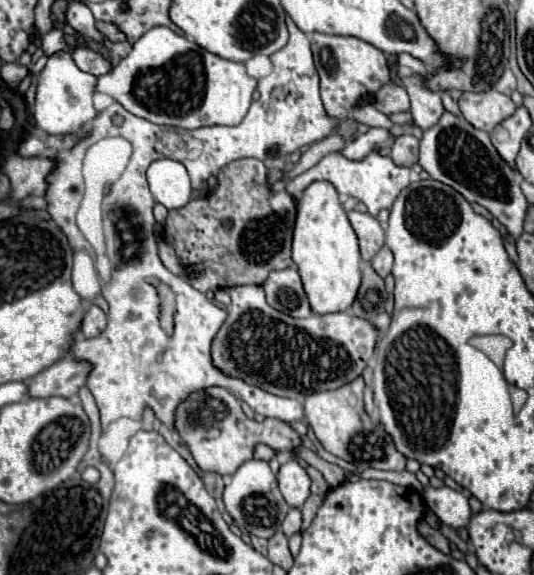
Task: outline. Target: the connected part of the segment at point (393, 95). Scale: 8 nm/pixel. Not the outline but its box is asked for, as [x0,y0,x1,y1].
[373,83,411,115]

